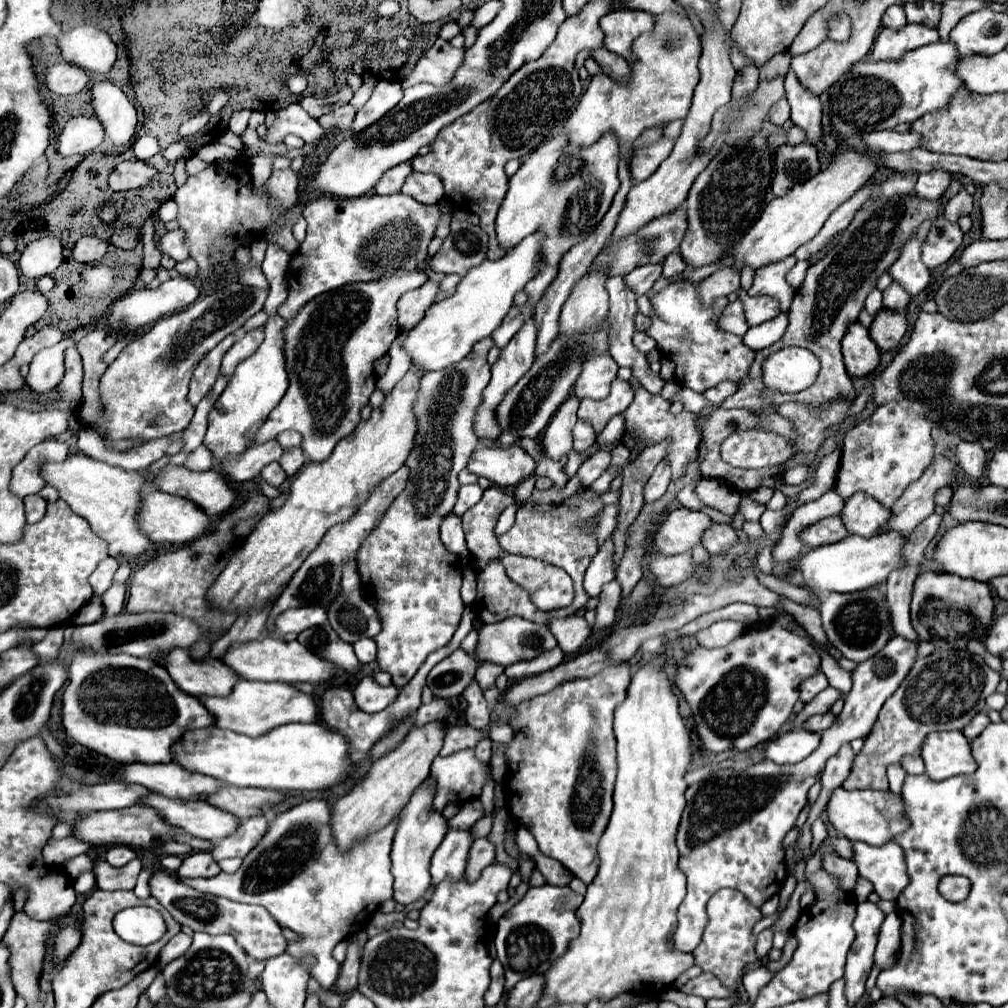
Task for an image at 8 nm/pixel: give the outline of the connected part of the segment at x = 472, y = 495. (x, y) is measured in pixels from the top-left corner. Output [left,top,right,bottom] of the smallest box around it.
[453,483,483,517]

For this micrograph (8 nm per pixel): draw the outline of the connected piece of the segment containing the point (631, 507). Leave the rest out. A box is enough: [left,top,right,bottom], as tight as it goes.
[611,443,667,569]

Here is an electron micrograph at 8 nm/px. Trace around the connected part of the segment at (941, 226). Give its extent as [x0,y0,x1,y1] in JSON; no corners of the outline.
[921,217,963,269]

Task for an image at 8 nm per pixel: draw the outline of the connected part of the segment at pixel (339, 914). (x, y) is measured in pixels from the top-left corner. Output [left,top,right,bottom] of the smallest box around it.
[183,799,399,991]

